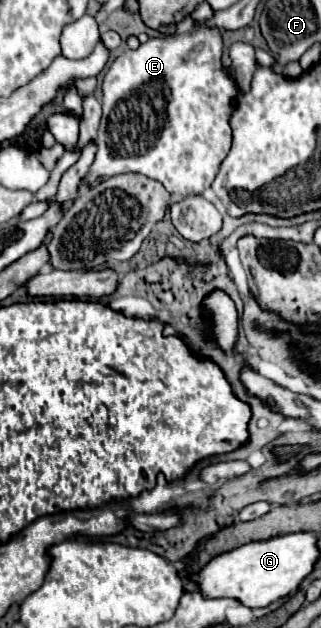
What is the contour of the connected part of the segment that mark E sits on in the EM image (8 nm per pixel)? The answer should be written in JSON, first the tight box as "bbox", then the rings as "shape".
{"bbox":[85,16,239,198],"shape":[[[187,16],[185,20],[181,20],[175,26],[173,34],[149,38],[147,42],[139,44],[137,50],[125,50],[119,58],[115,58],[111,68],[105,74],[105,80],[103,80],[103,118],[101,118],[101,128],[99,128],[99,138],[97,138],[97,156],[95,156],[95,162],[91,164],[89,174],[85,176],[85,184],[93,182],[95,178],[101,178],[101,176],[109,178],[109,176],[125,174],[125,172],[135,172],[135,174],[143,174],[147,178],[161,182],[175,198],[183,198],[183,196],[191,196],[191,194],[203,194],[203,190],[213,184],[215,174],[217,174],[223,158],[231,150],[233,134],[231,134],[229,120],[231,120],[231,114],[235,110],[235,102],[239,96],[239,88],[237,88],[235,80],[229,76],[229,72],[221,64],[221,54],[223,54],[223,30],[217,26],[199,24],[191,16]]]}

